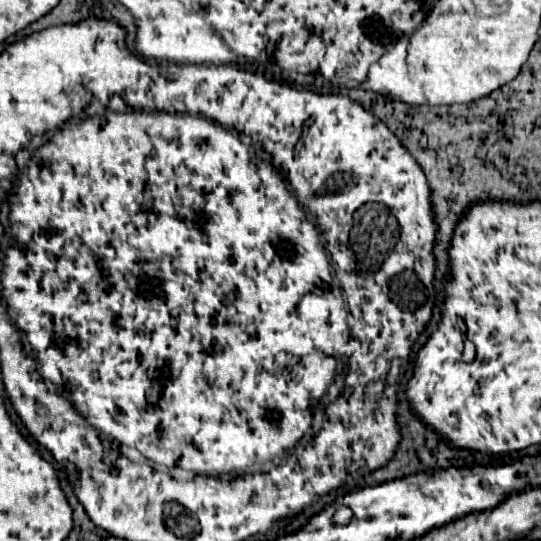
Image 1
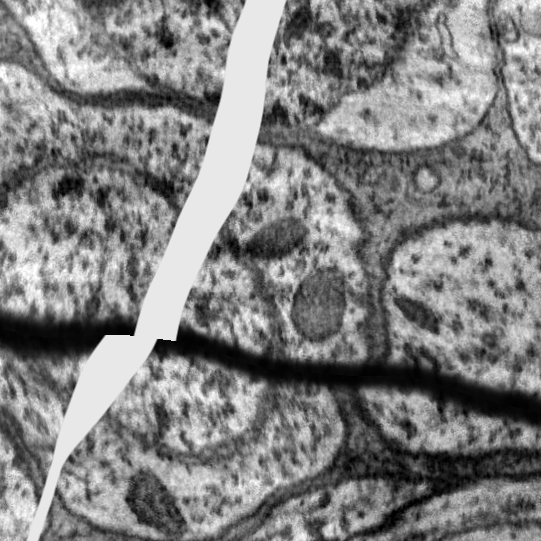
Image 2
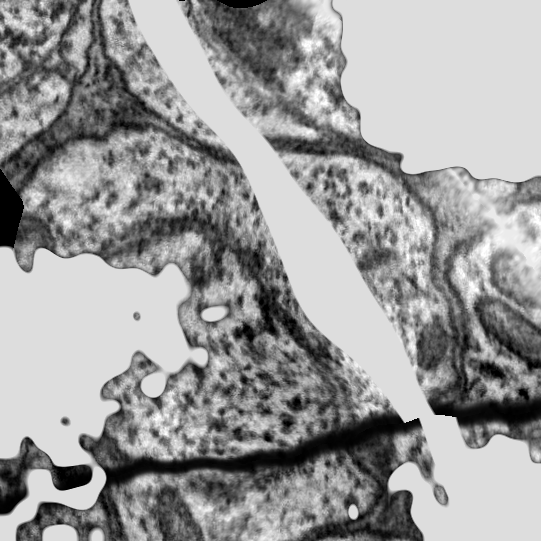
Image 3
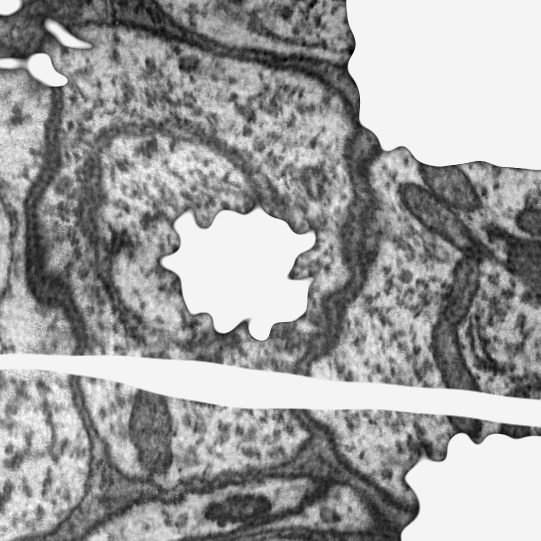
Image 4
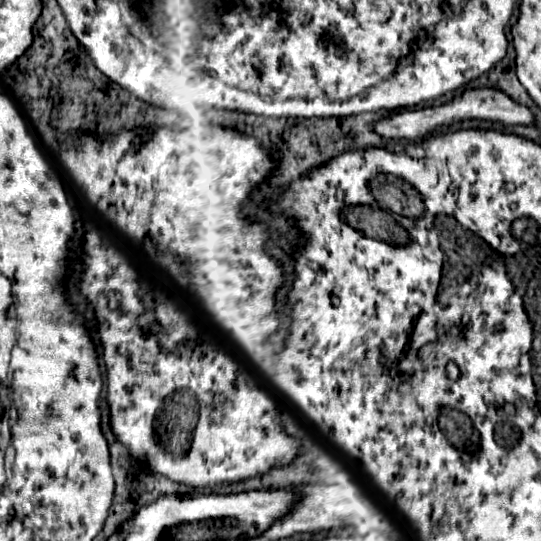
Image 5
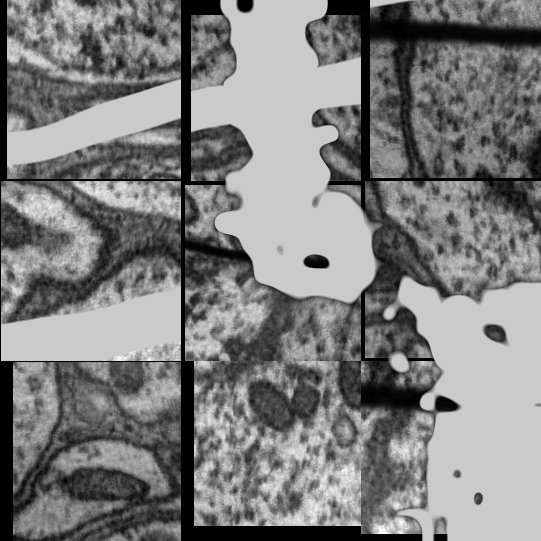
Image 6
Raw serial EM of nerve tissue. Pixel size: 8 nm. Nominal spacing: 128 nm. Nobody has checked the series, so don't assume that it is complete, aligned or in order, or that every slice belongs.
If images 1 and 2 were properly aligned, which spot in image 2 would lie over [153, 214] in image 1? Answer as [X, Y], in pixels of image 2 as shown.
[87, 261]

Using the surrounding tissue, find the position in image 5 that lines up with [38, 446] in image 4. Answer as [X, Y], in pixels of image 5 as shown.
[57, 479]

